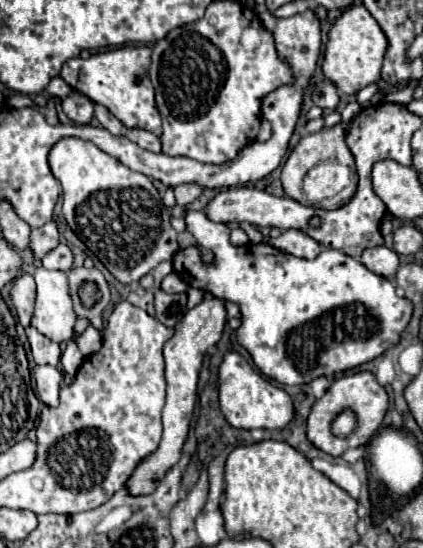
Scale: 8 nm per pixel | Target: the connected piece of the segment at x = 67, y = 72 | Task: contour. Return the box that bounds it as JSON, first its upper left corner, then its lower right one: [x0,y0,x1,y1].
[61,45,161,135]

